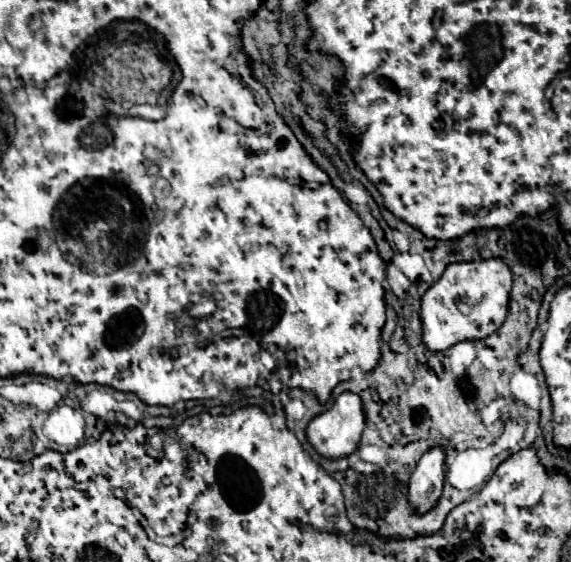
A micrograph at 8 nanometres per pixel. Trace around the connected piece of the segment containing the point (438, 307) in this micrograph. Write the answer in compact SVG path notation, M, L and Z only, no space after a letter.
M472 260L450 264L440 282L434 282L420 300L422 342L430 352L446 350L464 340L482 340L494 334L506 314L512 272L502 260Z

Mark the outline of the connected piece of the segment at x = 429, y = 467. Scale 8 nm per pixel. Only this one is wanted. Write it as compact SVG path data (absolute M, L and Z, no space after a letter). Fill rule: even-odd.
M432 448L420 458L416 470L410 476L408 500L412 510L416 514L430 512L442 496L442 486L444 486L444 450Z

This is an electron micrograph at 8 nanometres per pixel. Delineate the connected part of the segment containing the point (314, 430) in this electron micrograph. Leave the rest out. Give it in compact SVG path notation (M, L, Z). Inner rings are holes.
M342 392L334 406L326 412L322 412L320 416L316 416L308 428L306 428L306 436L310 446L324 458L330 460L338 460L338 458L346 458L348 454L352 454L358 448L360 436L364 430L364 412L362 412L362 400L352 394L352 392Z

